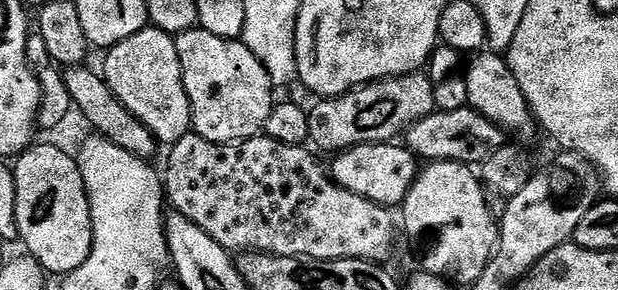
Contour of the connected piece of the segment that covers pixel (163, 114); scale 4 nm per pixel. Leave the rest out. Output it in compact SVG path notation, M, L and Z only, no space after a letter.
M144 29L138 31L133 37L115 44L106 52L107 60L101 66L102 74L107 80L109 89L124 103L142 123L152 131L160 144L170 145L181 141L192 130L191 102L189 93L183 84L183 70L181 69L181 57L177 53L177 45L174 38L165 31L158 29Z

